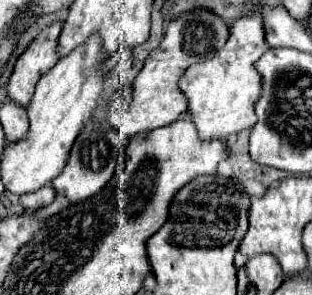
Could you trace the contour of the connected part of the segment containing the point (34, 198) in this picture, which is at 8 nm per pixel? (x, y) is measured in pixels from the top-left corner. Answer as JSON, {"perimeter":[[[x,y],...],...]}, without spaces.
{"perimeter":[[[47,185],[47,187],[41,187],[41,189],[29,193],[29,195],[23,195],[19,199],[19,203],[23,205],[25,211],[33,211],[33,209],[41,209],[41,207],[49,205],[53,199],[55,199],[55,191],[51,185]]]}

